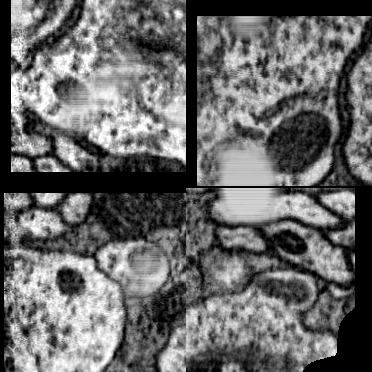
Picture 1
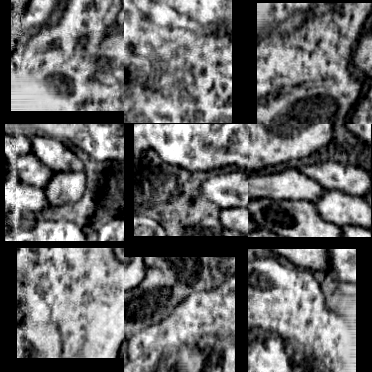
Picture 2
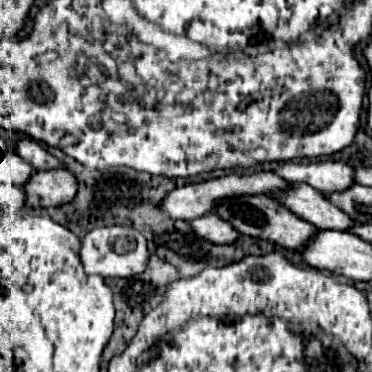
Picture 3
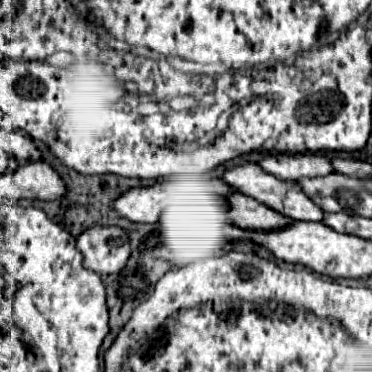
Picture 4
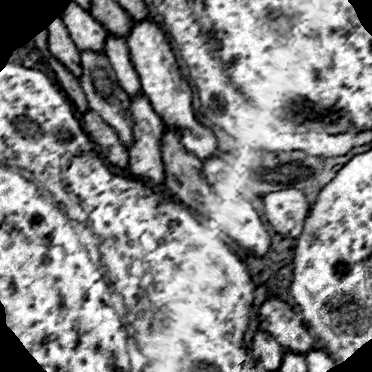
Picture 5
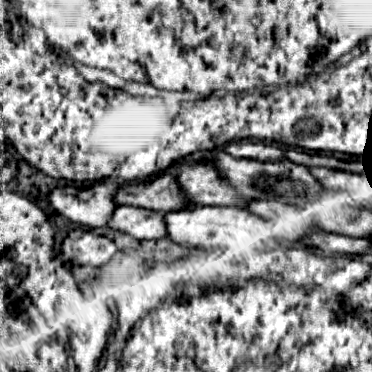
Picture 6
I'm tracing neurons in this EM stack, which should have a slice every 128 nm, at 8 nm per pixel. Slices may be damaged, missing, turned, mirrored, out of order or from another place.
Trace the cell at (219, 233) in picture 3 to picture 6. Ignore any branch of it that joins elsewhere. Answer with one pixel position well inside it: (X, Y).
(142, 224)

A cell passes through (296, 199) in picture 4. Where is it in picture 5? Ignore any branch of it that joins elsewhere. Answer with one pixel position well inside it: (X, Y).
(144, 157)

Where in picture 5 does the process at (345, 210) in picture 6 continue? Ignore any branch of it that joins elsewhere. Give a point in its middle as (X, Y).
(113, 17)

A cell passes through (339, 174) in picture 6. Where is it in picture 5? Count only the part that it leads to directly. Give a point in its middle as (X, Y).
(60, 44)

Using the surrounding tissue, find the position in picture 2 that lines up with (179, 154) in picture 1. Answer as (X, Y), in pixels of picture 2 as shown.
(178, 155)

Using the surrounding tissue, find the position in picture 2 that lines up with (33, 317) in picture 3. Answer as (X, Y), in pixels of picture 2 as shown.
(49, 302)

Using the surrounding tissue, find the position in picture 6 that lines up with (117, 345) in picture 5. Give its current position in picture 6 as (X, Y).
(98, 44)

